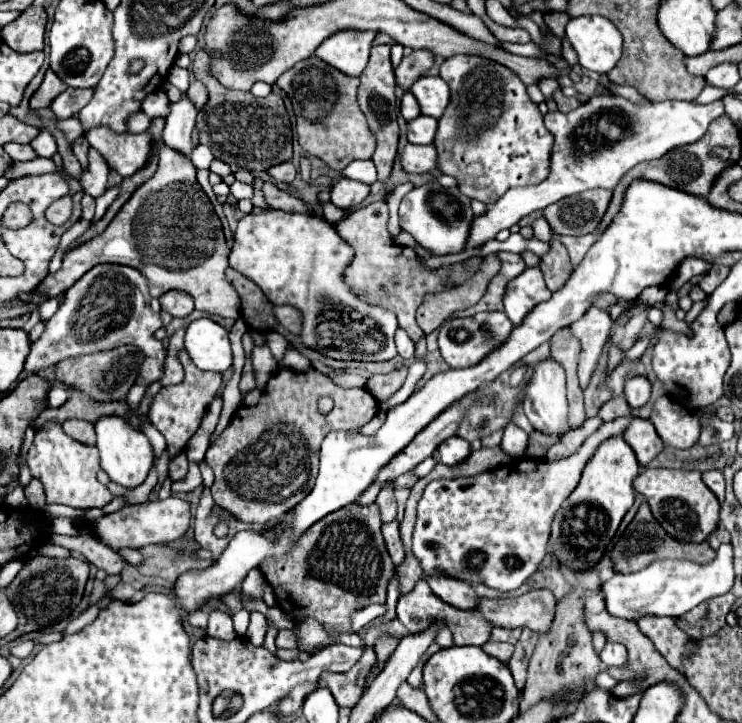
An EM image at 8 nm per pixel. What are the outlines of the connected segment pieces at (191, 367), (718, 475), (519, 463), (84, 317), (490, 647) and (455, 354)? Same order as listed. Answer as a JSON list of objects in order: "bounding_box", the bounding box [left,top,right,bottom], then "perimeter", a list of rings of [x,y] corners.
[{"bounding_box":[149,350,221,459],"perimeter":[[[186,350],[180,351],[178,358],[181,359],[181,364],[185,369],[185,379],[177,385],[161,387],[161,391],[153,397],[153,403],[149,407],[149,421],[165,437],[167,453],[169,453],[171,459],[187,447],[187,441],[193,437],[193,433],[201,425],[201,419],[207,411],[207,405],[215,399],[215,395],[221,387],[221,373],[211,373],[211,371],[197,369],[195,363],[189,359]]]},{"bounding_box":[702,470,726,503],"perimeter":[[[719,470],[704,472],[702,474],[702,479],[705,481],[705,485],[717,495],[719,503],[723,503],[723,501],[725,501],[726,484],[722,472]]]},{"bounding_box":[413,413,635,591],"perimeter":[[[631,413],[629,417],[621,417],[621,419],[603,423],[579,447],[577,453],[573,453],[565,459],[547,461],[547,459],[523,457],[523,459],[509,461],[507,465],[483,471],[473,477],[431,481],[425,487],[425,493],[417,505],[417,525],[415,525],[415,533],[413,533],[413,553],[421,561],[423,575],[433,573],[433,569],[443,569],[451,577],[457,577],[463,581],[485,583],[487,587],[493,587],[499,591],[517,589],[523,581],[527,581],[537,571],[543,557],[547,555],[551,523],[553,523],[557,511],[561,509],[563,501],[577,487],[587,459],[595,453],[595,449],[605,439],[609,439],[613,435],[621,435],[633,417],[635,415]]]},{"bounding_box":[25,265,165,381],"perimeter":[[[97,265],[91,271],[87,271],[73,287],[69,287],[65,291],[65,299],[59,307],[59,311],[47,321],[47,329],[45,333],[31,345],[31,353],[25,361],[25,371],[27,373],[39,373],[67,357],[77,357],[77,355],[87,355],[87,353],[97,353],[97,351],[107,351],[107,349],[115,349],[121,345],[137,345],[145,355],[145,363],[141,367],[141,375],[149,381],[157,381],[161,377],[161,369],[163,369],[163,359],[165,359],[165,347],[161,341],[153,339],[153,333],[157,329],[161,329],[161,317],[157,313],[151,311],[149,307],[151,295],[149,295],[149,287],[147,287],[147,279],[133,267],[127,265]]]},{"bounding_box":[483,641,513,663],"perimeter":[[[489,641],[489,643],[483,645],[483,651],[489,653],[489,655],[493,655],[493,657],[497,657],[503,663],[507,663],[509,657],[513,655],[513,645],[511,643],[495,643],[495,641]]]},{"bounding_box":[439,313,513,369],"perimeter":[[[475,313],[473,317],[465,319],[449,319],[441,325],[439,331],[439,351],[451,369],[465,369],[477,365],[481,359],[485,359],[485,355],[501,347],[501,343],[509,339],[511,331],[513,323],[509,323],[505,313]]]}]

